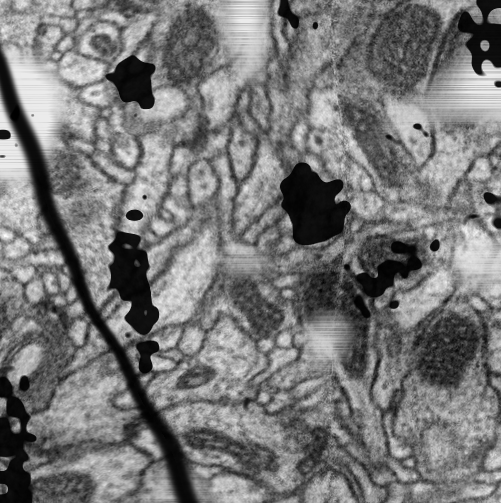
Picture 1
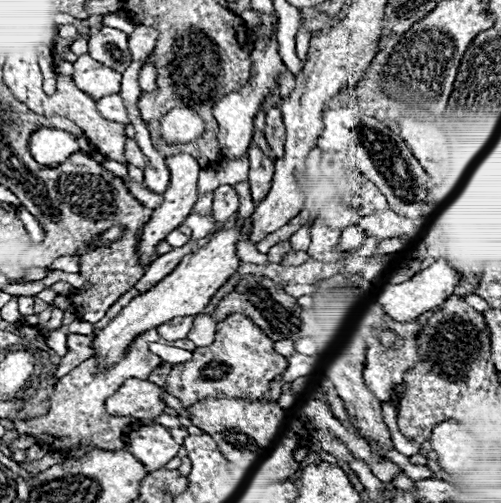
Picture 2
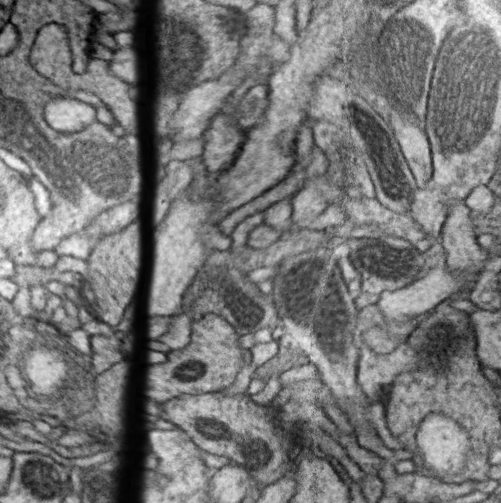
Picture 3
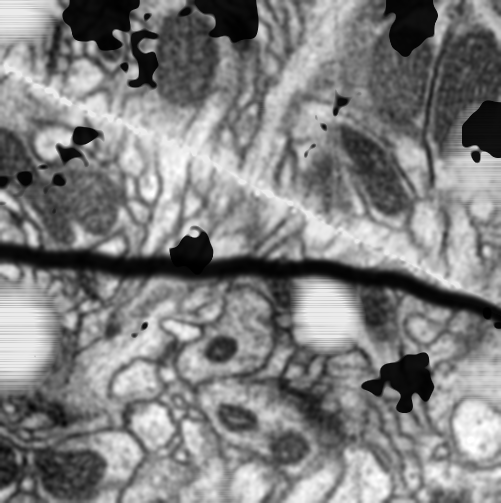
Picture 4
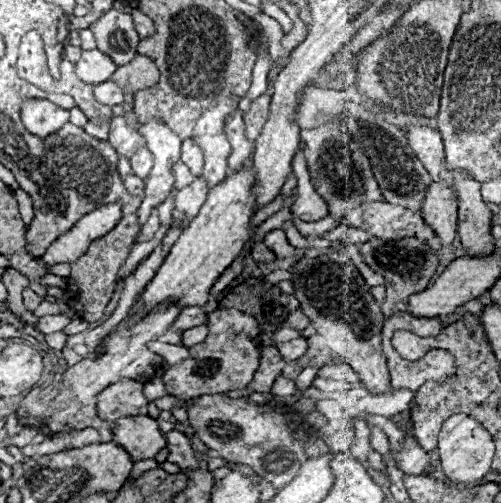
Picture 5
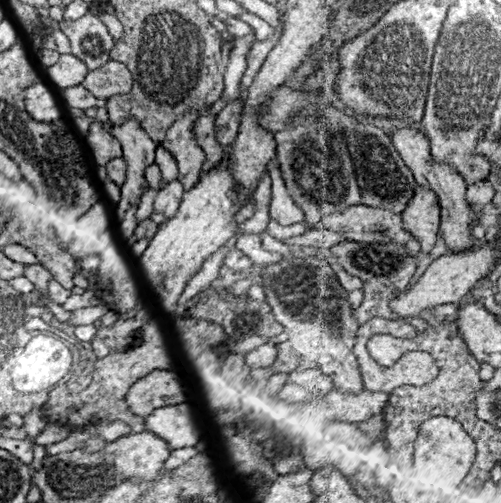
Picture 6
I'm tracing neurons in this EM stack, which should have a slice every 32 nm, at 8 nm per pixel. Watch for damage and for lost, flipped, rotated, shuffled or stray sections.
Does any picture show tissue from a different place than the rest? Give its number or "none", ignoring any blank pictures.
none

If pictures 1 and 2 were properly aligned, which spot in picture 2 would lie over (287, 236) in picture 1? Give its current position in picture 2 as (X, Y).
(300, 250)

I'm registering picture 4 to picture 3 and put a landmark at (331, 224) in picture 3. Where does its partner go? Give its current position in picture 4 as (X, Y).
(344, 256)

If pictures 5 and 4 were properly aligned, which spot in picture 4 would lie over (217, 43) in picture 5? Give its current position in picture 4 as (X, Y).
(206, 46)

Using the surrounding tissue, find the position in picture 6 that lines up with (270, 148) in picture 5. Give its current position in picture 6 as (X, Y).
(244, 153)

